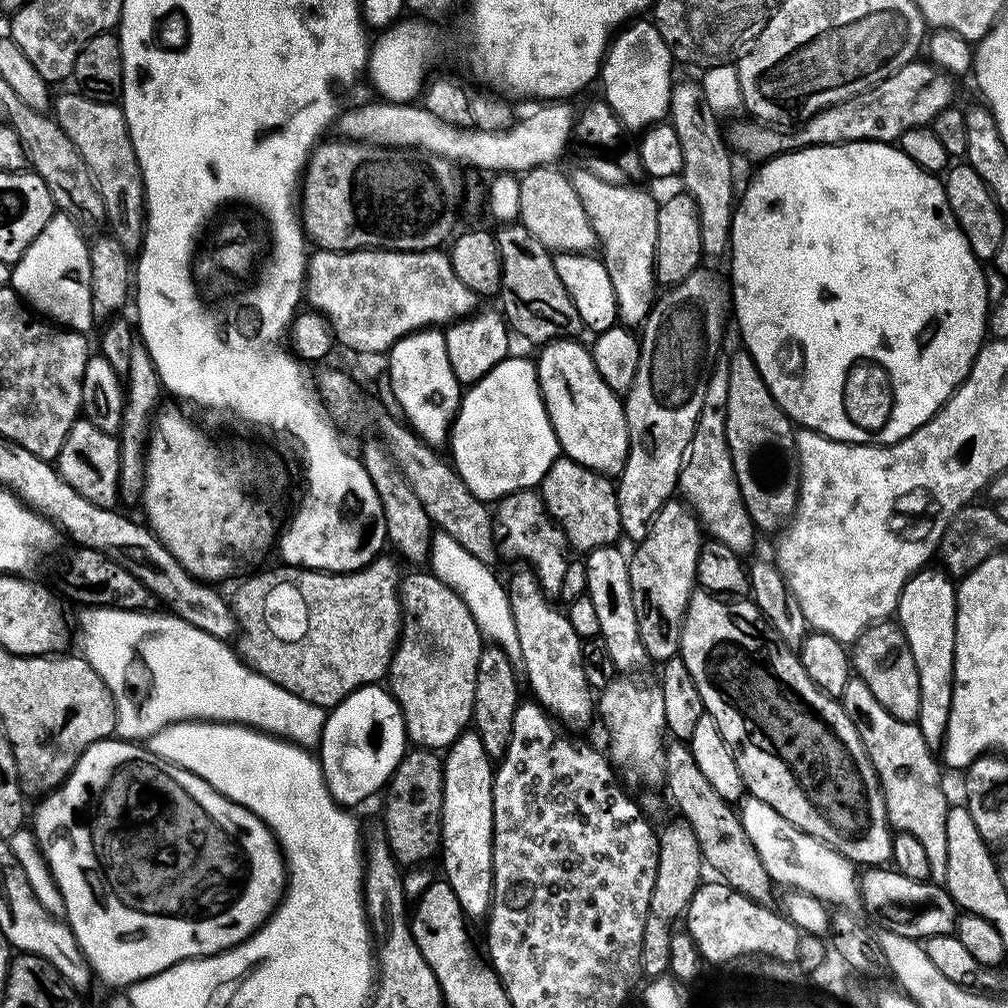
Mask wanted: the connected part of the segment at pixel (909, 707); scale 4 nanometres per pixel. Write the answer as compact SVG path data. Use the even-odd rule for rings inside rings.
M877 622L864 629L850 648L850 664L855 675L866 682L870 694L894 718L899 720L920 719L920 683L918 666L910 654L910 646L904 637L904 631L896 622Z

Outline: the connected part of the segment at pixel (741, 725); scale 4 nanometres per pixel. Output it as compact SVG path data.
M703 590L693 591L684 613L684 628L680 631L678 655L686 662L686 670L690 670L698 686L698 694L702 694L705 713L714 718L716 729L722 734L722 738L728 743L728 748L732 752L732 757L736 759L736 765L748 796L766 802L766 805L772 806L778 814L786 818L805 836L824 841L843 853L857 866L863 866L863 864L866 864L864 866L880 866L891 861L893 833L890 831L888 811L884 805L884 792L881 789L877 772L860 740L855 722L846 714L844 705L839 699L827 696L818 686L814 686L814 682L810 682L806 670L802 669L799 655L791 648L791 645L785 643L784 639L772 631L772 627L768 625L768 619L760 613L756 603L748 598L732 598L725 602L713 593Z

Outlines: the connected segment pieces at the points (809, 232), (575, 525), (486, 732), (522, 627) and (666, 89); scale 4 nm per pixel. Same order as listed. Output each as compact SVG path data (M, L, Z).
M853 140L847 144L817 144L799 150L782 152L770 160L765 160L759 165L756 177L748 184L744 197L739 197L732 214L732 234L730 237L730 253L732 252L732 284L730 280L730 308L736 312L736 324L740 327L740 336L744 339L743 347L752 355L770 394L778 402L780 409L788 415L788 419L795 422L801 429L820 432L829 436L832 440L841 440L843 444L874 444L887 446L905 440L911 432L918 430L932 416L936 415L944 403L952 397L953 392L968 379L968 371L976 356L986 343L988 332L988 313L990 301L988 299L988 287L984 277L984 268L981 261L970 250L967 238L962 234L954 214L950 210L950 202L946 198L946 190L943 183L933 173L922 170L899 147L888 142L877 142L874 140Z
M558 458L546 470L542 482L538 486L540 496L544 499L544 505L549 516L560 525L560 531L564 533L564 539L569 545L581 548L584 554L594 548L612 546L617 543L616 539L621 539L622 529L620 526L620 507L616 501L616 484L609 477L590 470L578 462L567 458Z
M489 643L481 647L474 686L471 723L483 742L484 749L492 758L503 757L504 751L508 749L514 714L522 700L519 690L516 689L516 672L518 676L517 665L498 645Z
M528 574L524 588L507 589L510 610L517 624L523 656L522 672L528 675L535 703L568 728L584 728L594 720L594 690L588 684L582 662L581 637L570 626L567 615L555 608L540 588L535 575Z
M644 18L629 23L611 41L602 65L602 81L604 80L602 96L608 101L614 114L618 114L620 123L625 129L644 130L661 123L669 115L674 87L672 67L674 67L672 51L666 46L655 23L648 21L647 24Z

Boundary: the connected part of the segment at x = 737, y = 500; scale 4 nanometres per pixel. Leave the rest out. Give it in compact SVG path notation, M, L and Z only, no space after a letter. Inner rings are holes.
M727 366L713 368L688 455L680 468L678 492L711 539L726 542L730 550L747 554L756 540L756 532L752 529L754 521L744 505L730 458L730 446L726 442L726 398L729 394L730 370Z

